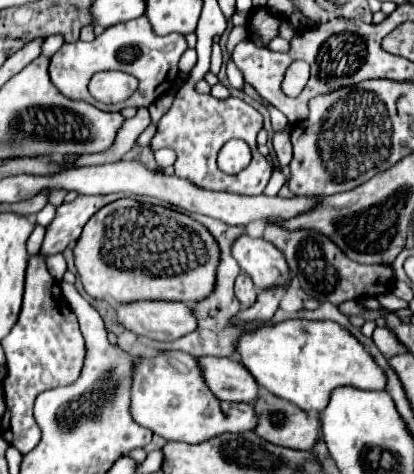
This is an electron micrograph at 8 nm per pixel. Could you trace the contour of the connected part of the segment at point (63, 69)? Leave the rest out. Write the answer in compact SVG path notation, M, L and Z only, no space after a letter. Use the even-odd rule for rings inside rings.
M138 17L132 21L116 23L108 27L100 37L96 37L92 43L76 41L76 43L64 43L60 51L50 59L50 79L58 87L62 95L74 101L86 101L102 111L120 111L124 107L150 107L158 97L162 97L170 87L174 87L174 81L178 79L178 59L182 53L188 49L184 35L170 33L170 35L154 35L152 27L146 17ZM108 69L118 69L118 71L130 71L140 85L138 91L116 105L104 105L98 103L94 97L88 93L88 81L94 73L98 71L108 71Z

